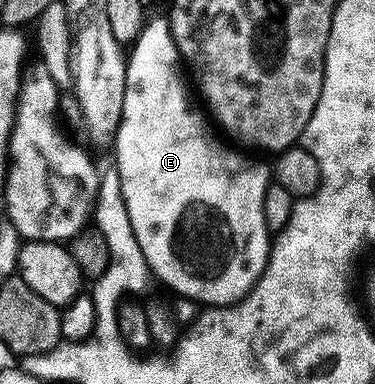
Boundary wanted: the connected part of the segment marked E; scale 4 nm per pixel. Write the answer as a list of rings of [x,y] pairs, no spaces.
[[[149,16],[144,23],[144,29],[136,36],[136,40],[134,44],[131,46],[132,54],[127,54],[126,64],[124,66],[124,78],[126,79],[126,91],[124,92],[124,102],[122,103],[122,115],[120,116],[120,125],[116,128],[116,135],[114,138],[114,144],[116,144],[116,162],[114,162],[114,168],[116,170],[116,174],[120,177],[120,186],[122,187],[122,199],[126,203],[126,211],[130,215],[130,227],[134,227],[134,239],[138,239],[138,247],[142,247],[142,255],[146,259],[146,263],[148,264],[151,276],[153,278],[156,277],[161,281],[164,285],[169,285],[170,288],[173,289],[174,292],[177,293],[180,297],[189,297],[192,301],[197,301],[198,304],[204,305],[203,307],[231,307],[241,301],[244,300],[245,297],[251,293],[252,289],[255,288],[257,281],[259,281],[260,276],[264,273],[264,268],[268,266],[268,255],[270,252],[270,234],[268,228],[266,227],[266,218],[264,218],[264,196],[266,195],[266,191],[268,190],[268,186],[270,184],[270,169],[263,165],[260,161],[255,161],[255,156],[245,155],[243,152],[237,151],[231,144],[223,145],[222,142],[216,138],[217,130],[213,128],[210,124],[209,118],[205,116],[203,112],[199,113],[198,110],[195,109],[194,106],[188,102],[188,85],[189,82],[186,80],[184,82],[184,77],[180,74],[181,66],[178,62],[181,60],[180,52],[178,51],[178,47],[174,43],[174,39],[172,38],[172,27],[167,16],[164,17],[152,17]]]

